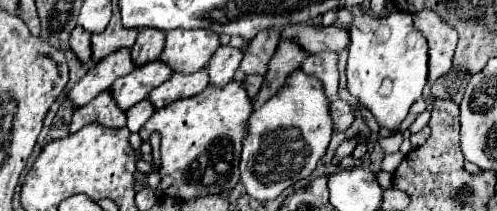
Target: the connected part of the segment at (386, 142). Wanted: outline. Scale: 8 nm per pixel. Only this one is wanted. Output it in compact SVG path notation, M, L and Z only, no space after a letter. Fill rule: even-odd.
M396 133L395 135L389 137L379 136L377 143L383 149L385 154L391 154L399 151L403 140L404 137L402 133Z

